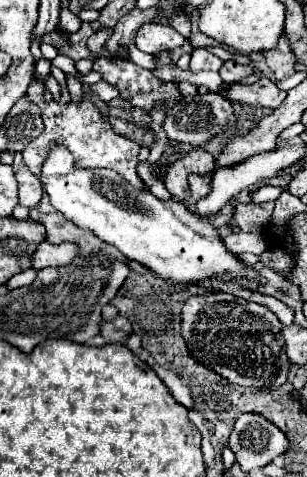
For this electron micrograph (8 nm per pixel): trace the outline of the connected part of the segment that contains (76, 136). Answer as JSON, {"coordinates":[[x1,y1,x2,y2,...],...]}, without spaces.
{"coordinates":[[41,59,37,63,37,73,39,73,39,79,33,80,27,90,27,97,37,103,41,109,43,109,43,123,44,129,42,133,34,139,27,149,22,151,23,157,25,157,25,165,31,169,31,173,35,173,37,177,41,177,41,167,43,167,43,161,45,161,45,155,49,155,49,149,51,145,61,145,65,149,71,151,77,167,81,169,95,169,95,167,107,167,107,169,113,169,117,171,119,175,123,175,133,187,137,189,143,189,143,181,139,179,135,167,137,167,137,155,139,155,139,143,131,141,131,139,125,139,123,135,117,135,109,121,107,121,107,115,97,109,97,105,89,99,89,95,85,93,83,95,83,101,81,103,67,103,67,105,61,105,59,101,49,101,45,103,43,101,43,77,49,75,49,67,51,63]]}

